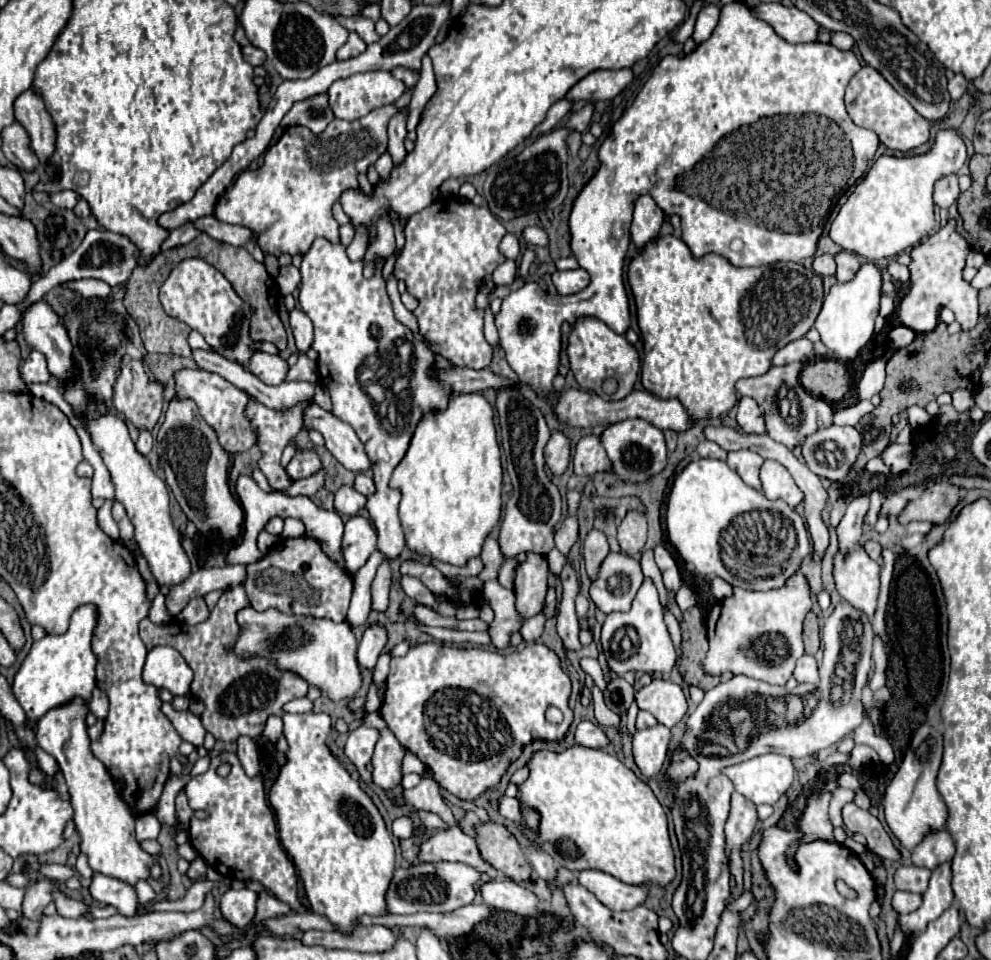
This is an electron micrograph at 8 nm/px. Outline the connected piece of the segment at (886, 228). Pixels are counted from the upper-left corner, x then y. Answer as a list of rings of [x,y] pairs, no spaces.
[[[939,130],[935,146],[923,156],[879,156],[831,222],[831,240],[843,250],[875,262],[881,258],[893,258],[905,248],[919,244],[921,238],[931,234],[935,224],[931,198],[935,180],[939,180],[939,176],[955,174],[965,162],[967,148],[955,130]]]

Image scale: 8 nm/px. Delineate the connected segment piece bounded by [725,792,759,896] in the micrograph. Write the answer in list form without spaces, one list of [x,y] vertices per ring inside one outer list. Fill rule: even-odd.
[[[733,792],[731,794],[731,812],[729,812],[729,818],[725,824],[725,834],[727,834],[727,844],[731,846],[731,862],[729,862],[731,872],[737,880],[735,896],[741,896],[741,890],[743,890],[743,884],[741,884],[743,862],[741,862],[739,850],[741,850],[741,844],[751,838],[757,820],[759,820],[757,806],[751,800],[747,800],[745,796],[741,796],[739,792]]]

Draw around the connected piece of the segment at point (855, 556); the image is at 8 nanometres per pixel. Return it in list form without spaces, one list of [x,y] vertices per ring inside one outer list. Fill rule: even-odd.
[[[855,546],[849,554],[835,554],[833,578],[843,600],[873,616],[879,596],[879,564],[867,556],[863,546]]]

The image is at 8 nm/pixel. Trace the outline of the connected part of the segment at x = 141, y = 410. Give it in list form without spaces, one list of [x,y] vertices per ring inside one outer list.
[[[127,360],[121,368],[119,380],[115,384],[115,396],[113,396],[113,408],[119,410],[129,426],[135,426],[139,432],[143,430],[153,430],[157,424],[161,410],[163,410],[163,388],[159,380],[149,380],[145,366],[141,360]]]

